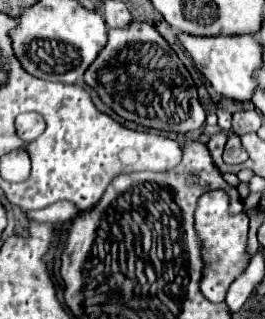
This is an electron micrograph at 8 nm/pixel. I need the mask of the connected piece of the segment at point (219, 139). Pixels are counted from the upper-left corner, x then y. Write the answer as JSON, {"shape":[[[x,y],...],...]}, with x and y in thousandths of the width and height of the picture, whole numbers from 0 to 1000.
{"shape":[[[823,411],[823,417],[792,423],[792,442],[785,442],[777,461],[785,461],[785,473],[792,473],[800,498],[808,498],[808,517],[830,530],[830,542],[853,542],[853,536],[868,542],[868,530],[891,530],[891,542],[898,542],[898,536],[906,536],[906,517],[860,517],[860,530],[845,530],[845,524],[823,517],[823,498],[838,505],[838,483],[853,442],[860,442],[860,423],[868,423],[868,411]]]}

